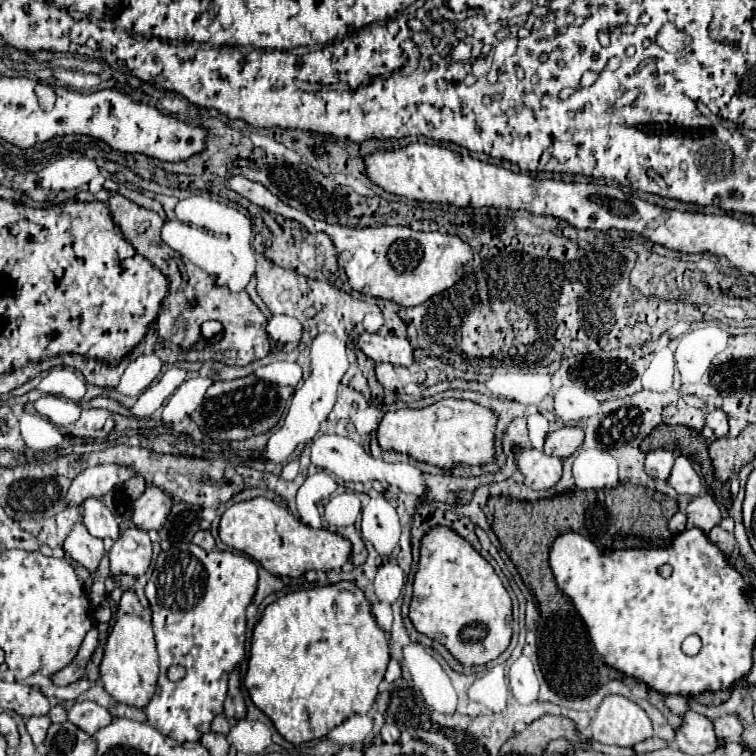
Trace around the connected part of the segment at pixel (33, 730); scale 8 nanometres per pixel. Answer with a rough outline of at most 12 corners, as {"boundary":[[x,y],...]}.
{"boundary":[[31,716],[27,732],[35,744],[43,744],[51,720],[47,716]]}

